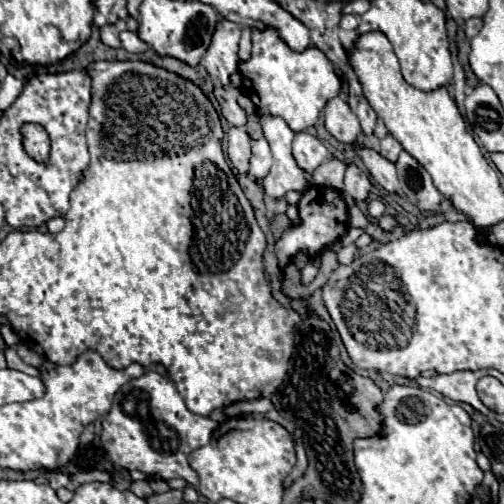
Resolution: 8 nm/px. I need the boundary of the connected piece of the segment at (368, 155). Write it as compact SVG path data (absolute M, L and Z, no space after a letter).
M354 147L354 151L358 153L358 157L362 159L362 163L366 165L366 169L370 171L370 175L390 193L398 193L402 195L400 191L400 183L398 183L398 177L396 177L396 167L392 161L384 159L380 153L368 149L368 147Z

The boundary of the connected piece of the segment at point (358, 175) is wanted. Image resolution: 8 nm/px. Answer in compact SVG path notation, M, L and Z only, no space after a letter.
M348 165L346 169L346 177L344 177L344 191L356 201L368 201L368 195L370 195L370 189L372 189L372 183L368 179L368 175L364 175L356 165Z

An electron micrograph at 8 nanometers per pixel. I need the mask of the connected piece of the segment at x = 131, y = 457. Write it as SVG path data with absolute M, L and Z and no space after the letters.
M146 371L142 377L130 379L118 389L114 405L102 421L100 439L110 459L128 471L138 469L148 477L158 479L182 477L198 487L198 475L188 465L188 455L194 449L208 445L216 427L218 423L210 417L194 415L186 409L184 399L168 377L156 371Z

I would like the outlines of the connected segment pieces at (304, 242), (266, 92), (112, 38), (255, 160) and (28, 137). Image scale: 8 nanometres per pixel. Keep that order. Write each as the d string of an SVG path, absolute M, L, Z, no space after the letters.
M320 185L308 187L302 193L302 199L298 201L298 215L300 215L300 223L290 225L274 245L274 253L276 253L278 265L282 269L296 257L298 251L308 251L310 257L318 257L320 251L328 249L328 245L336 243L348 231L348 207L346 207L346 201L342 199L340 191L332 189L332 187L320 187Z
M274 27L252 29L250 59L240 61L238 69L250 81L250 99L258 107L258 113L280 115L294 131L312 127L328 99L340 93L340 79L328 57L318 47L308 47L304 53L290 49Z
M118 21L118 23L114 23L114 25L104 25L104 27L102 27L102 43L108 45L108 47L120 47L122 43L120 43L120 39L118 39L118 33L120 33L122 29L126 29L126 27L124 27L124 21Z
M266 139L252 143L252 159L250 159L250 173L256 179L264 179L272 167L272 153Z
M26 123L22 127L24 149L37 162L47 161L50 153L50 139L45 129L35 123Z

